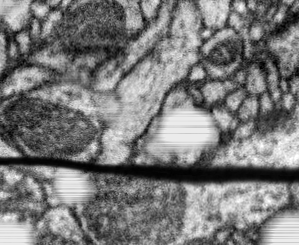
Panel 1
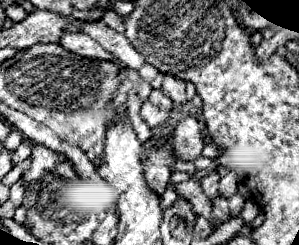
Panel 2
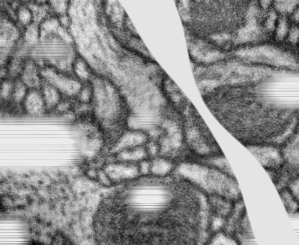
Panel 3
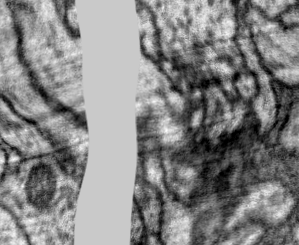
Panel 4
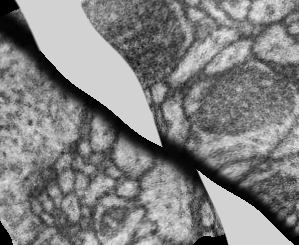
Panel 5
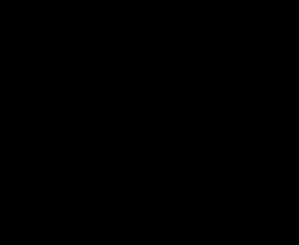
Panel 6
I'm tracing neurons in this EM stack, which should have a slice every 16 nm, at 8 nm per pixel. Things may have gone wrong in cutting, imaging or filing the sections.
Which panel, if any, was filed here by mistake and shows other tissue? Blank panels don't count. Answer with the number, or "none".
4

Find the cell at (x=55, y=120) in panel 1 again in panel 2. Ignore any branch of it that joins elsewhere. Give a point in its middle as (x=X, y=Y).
(x=64, y=92)

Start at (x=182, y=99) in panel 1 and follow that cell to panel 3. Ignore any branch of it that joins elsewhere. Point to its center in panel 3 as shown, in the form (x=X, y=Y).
(x=108, y=107)

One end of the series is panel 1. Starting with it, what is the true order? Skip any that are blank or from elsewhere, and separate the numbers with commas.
1, 5, 3, 2

